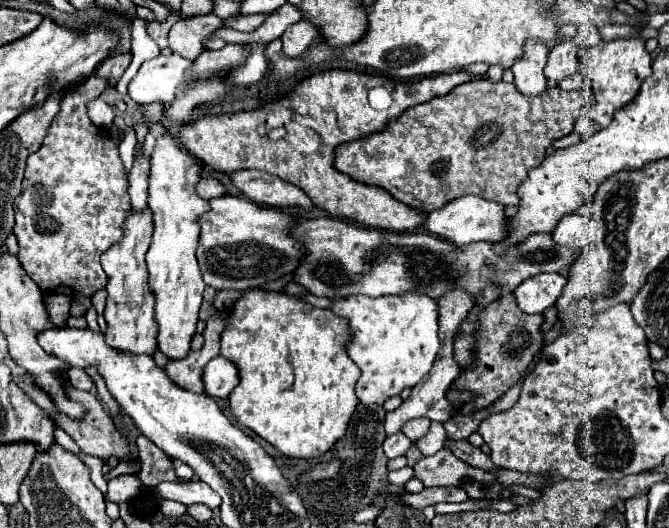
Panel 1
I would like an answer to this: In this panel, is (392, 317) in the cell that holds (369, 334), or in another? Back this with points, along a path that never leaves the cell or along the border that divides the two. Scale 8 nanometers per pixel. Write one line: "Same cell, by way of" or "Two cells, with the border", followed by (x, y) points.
Same cell, by way of (380, 325)

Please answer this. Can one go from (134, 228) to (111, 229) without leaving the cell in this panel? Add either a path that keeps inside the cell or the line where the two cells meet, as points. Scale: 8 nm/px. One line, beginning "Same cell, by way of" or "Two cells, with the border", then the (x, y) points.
Two cells, with the border (106, 289), (108, 274), (103, 270), (100, 259), (107, 250), (122, 242), (124, 236), (122, 227), (132, 209)

